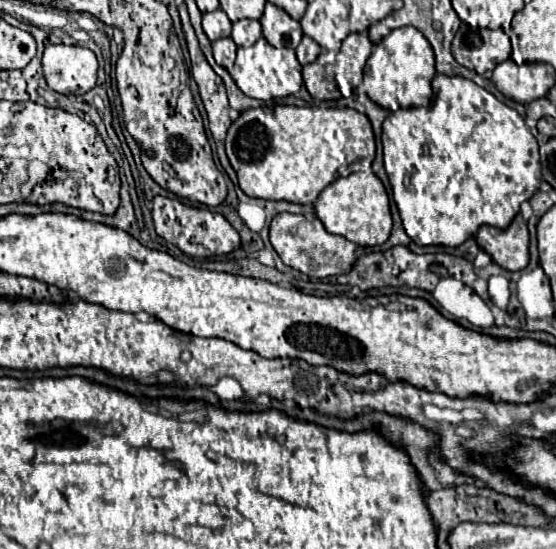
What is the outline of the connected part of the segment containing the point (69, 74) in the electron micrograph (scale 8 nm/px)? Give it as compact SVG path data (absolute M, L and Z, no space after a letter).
M51 44L43 52L43 72L51 90L79 96L97 82L97 58L83 46Z

